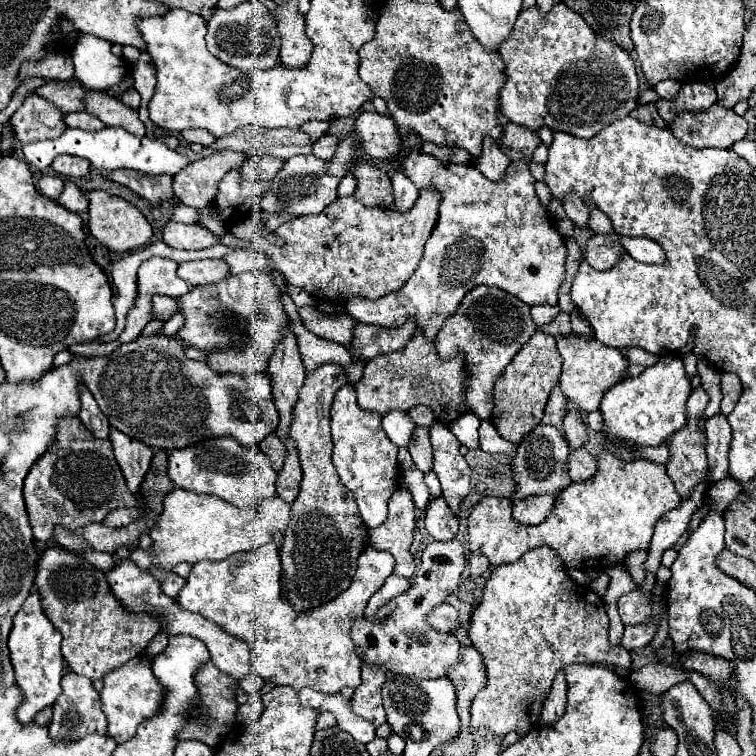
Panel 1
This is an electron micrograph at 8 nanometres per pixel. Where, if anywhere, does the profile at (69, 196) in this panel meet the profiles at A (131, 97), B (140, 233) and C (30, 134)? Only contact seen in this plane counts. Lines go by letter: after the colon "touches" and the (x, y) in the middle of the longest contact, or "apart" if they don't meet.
A: apart
B: touches (87, 200)
C: apart

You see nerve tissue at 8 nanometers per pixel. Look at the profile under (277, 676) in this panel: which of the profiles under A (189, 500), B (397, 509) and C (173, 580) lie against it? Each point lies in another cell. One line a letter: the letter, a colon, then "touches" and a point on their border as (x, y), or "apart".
A: touches (232, 554)
B: touches (388, 551)
C: touches (181, 588)

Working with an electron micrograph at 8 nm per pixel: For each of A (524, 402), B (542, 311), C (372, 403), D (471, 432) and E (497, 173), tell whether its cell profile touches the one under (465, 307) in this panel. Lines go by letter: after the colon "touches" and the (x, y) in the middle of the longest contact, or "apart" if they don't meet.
A: touches (503, 371)
B: touches (531, 318)
C: touches (465, 369)
D: touches (475, 414)
E: apart

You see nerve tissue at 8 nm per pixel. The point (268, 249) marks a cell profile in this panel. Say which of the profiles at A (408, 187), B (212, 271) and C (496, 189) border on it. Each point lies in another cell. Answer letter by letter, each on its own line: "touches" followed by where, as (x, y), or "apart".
A: touches (410, 208)
B: apart
C: touches (419, 259)

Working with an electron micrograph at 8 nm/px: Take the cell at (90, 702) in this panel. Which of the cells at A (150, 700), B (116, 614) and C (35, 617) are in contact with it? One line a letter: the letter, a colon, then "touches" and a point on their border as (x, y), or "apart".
A: touches (103, 712)
B: touches (80, 674)
C: touches (61, 688)

